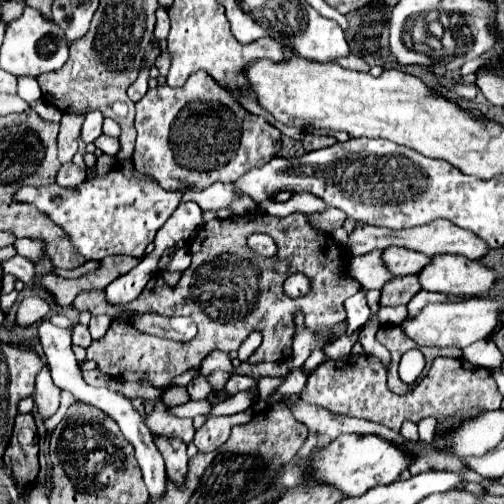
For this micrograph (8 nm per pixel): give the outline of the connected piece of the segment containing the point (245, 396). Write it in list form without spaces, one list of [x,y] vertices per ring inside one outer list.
[[[254,386],[248,393],[239,392],[235,396],[229,397],[221,403],[212,406],[211,415],[223,416],[223,415],[233,415],[247,408],[250,408],[255,399],[259,394],[258,388]]]

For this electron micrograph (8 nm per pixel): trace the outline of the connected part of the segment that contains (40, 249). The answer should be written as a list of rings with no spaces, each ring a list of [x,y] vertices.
[[[17,238],[15,240],[17,254],[25,258],[35,258],[35,264],[39,264],[45,256],[45,242],[43,240],[33,240],[33,238]]]

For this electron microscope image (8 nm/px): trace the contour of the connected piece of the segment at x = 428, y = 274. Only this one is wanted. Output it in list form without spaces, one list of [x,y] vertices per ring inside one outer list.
[[[433,256],[417,274],[423,290],[447,296],[479,296],[491,290],[497,274],[467,256]]]

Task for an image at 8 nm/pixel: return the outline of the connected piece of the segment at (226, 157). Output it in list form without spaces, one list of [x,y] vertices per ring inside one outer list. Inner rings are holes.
[[[205,70],[189,76],[181,88],[157,86],[149,88],[147,94],[137,102],[135,116],[137,142],[133,152],[133,166],[139,174],[153,176],[161,188],[183,188],[189,184],[187,192],[201,192],[213,182],[233,182],[239,180],[249,168],[259,168],[277,156],[281,150],[281,132],[269,124],[263,116],[247,112],[229,92],[225,92]]]

